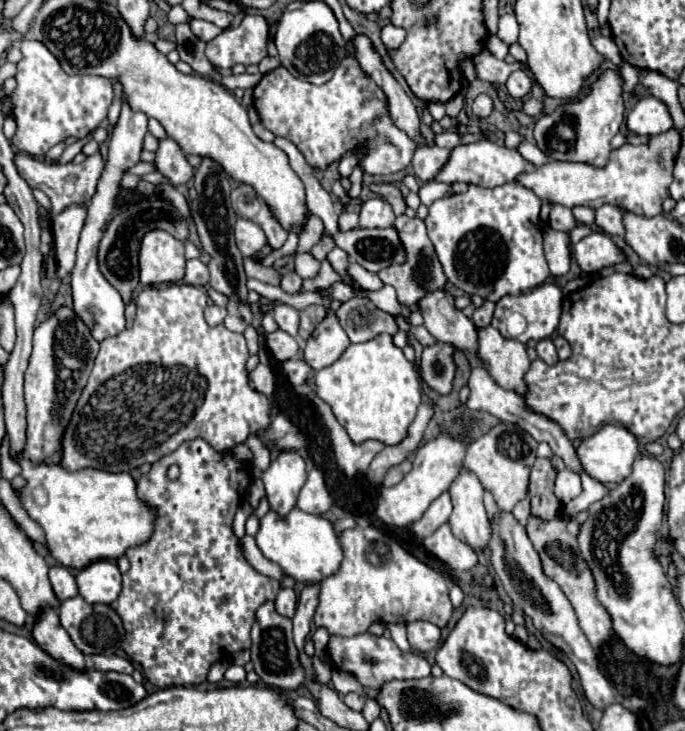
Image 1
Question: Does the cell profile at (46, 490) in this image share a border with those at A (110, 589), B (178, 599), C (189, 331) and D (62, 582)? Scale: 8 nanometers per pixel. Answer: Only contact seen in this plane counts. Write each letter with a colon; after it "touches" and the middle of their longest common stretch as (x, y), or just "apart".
A: touches (95, 561)
B: touches (155, 519)
C: touches (94, 468)
D: touches (66, 566)

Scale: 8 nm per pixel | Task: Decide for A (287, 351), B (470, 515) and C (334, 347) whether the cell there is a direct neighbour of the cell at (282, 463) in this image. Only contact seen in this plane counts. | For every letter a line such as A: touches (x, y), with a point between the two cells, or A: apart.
A: apart
B: apart
C: apart

